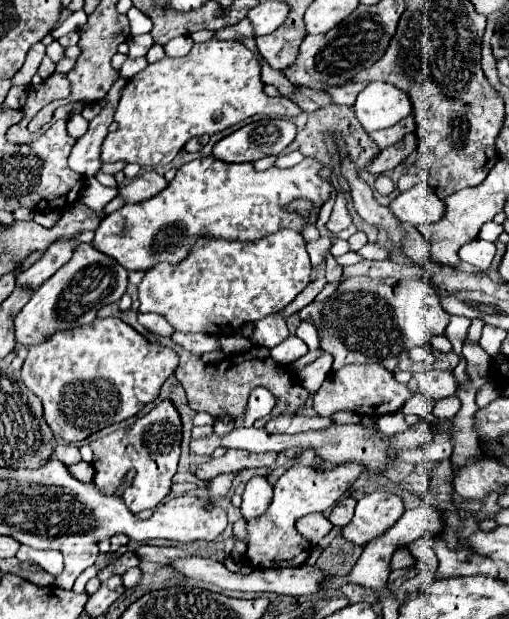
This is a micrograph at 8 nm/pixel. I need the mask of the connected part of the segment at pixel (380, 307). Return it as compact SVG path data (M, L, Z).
M357 276L339 284L327 302L313 300L297 316L301 322L311 322L319 330L319 348L333 356L333 370L345 364L365 362L379 362L389 372L413 370L413 362L409 360L411 340L397 326L391 298L393 288L385 280Z

